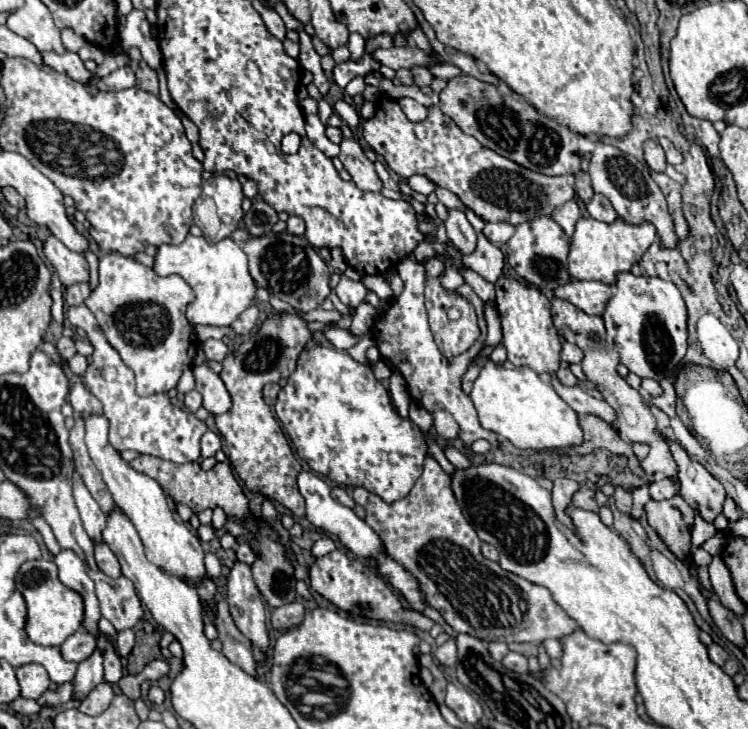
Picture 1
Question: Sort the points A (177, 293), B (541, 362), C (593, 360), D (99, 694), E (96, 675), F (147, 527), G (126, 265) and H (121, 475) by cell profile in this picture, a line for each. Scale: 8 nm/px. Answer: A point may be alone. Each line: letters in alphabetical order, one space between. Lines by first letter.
A G
B
C
D
E
F H

